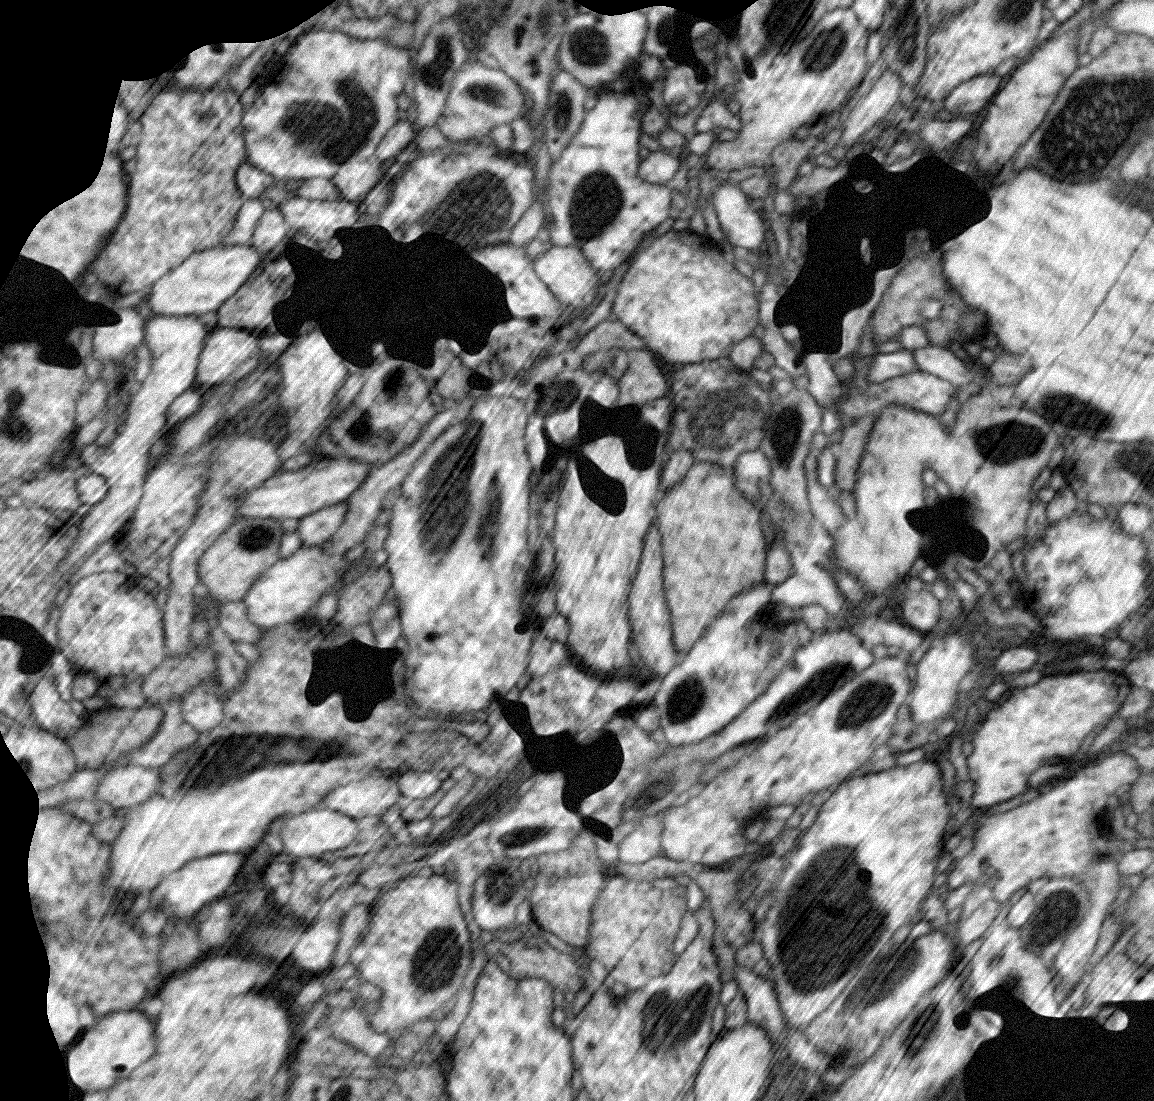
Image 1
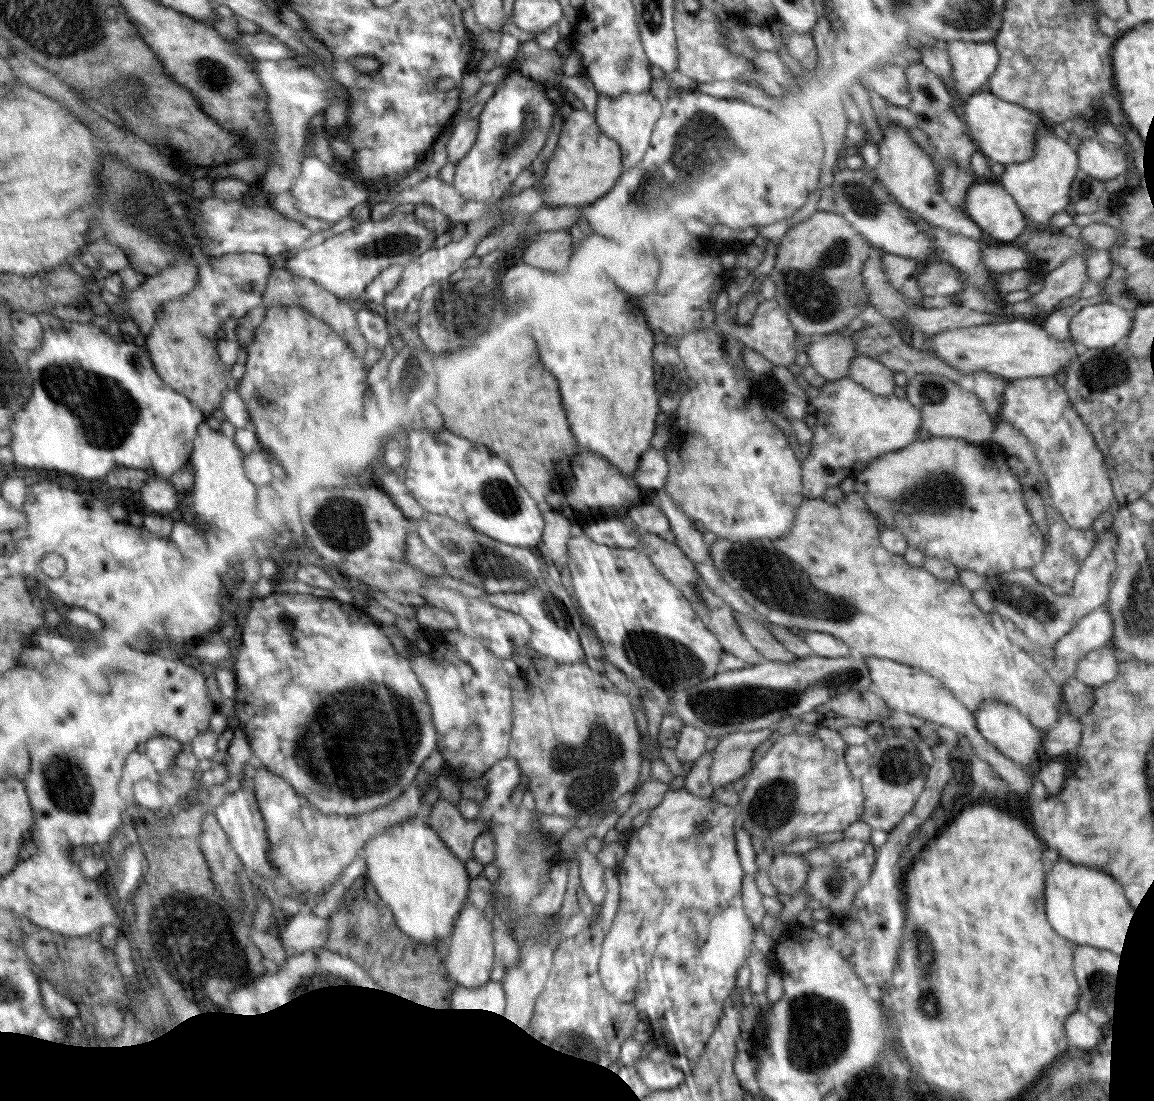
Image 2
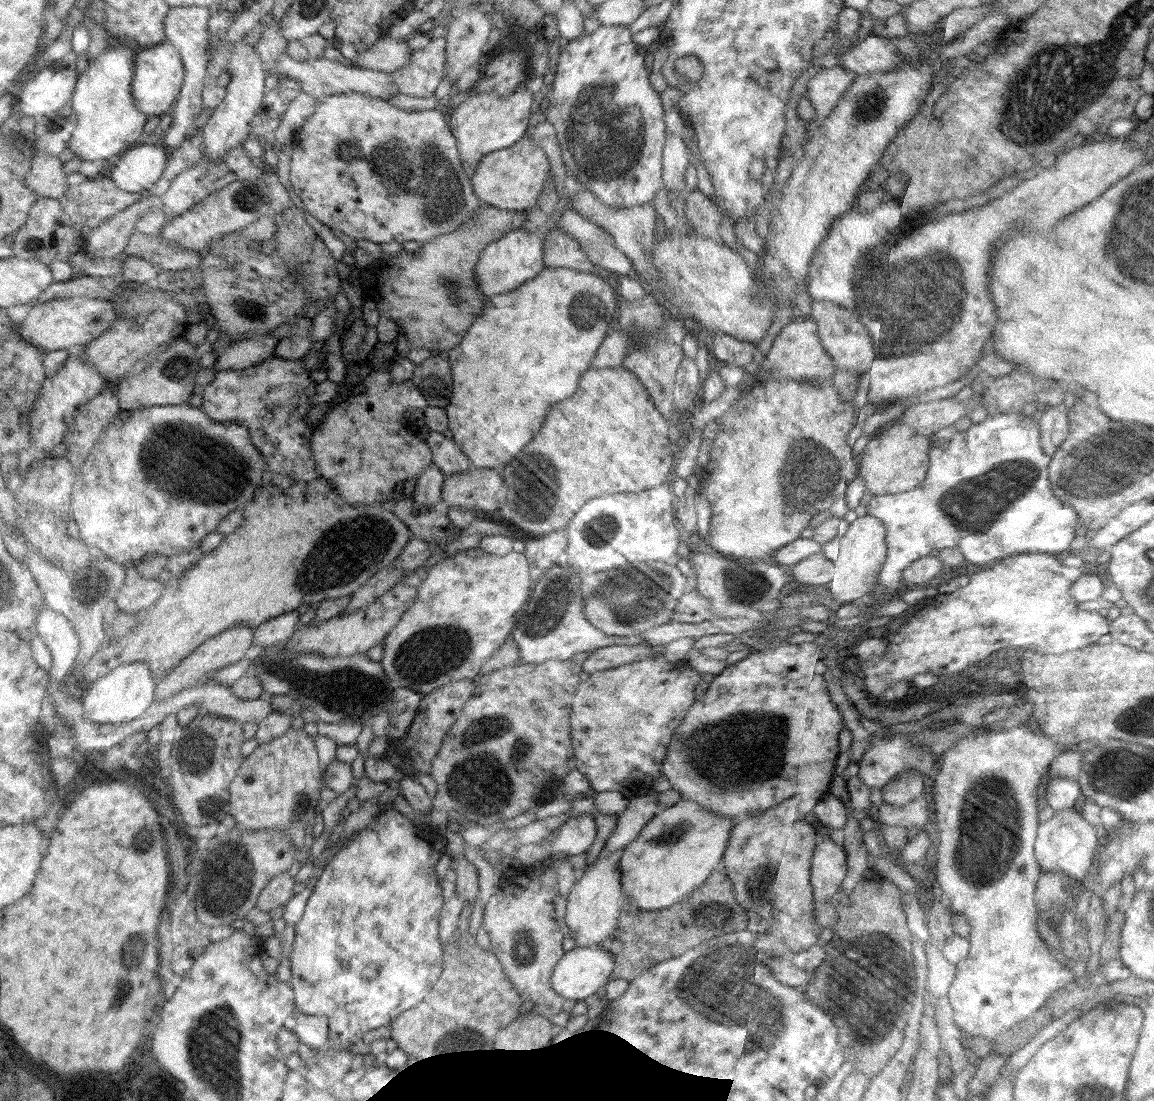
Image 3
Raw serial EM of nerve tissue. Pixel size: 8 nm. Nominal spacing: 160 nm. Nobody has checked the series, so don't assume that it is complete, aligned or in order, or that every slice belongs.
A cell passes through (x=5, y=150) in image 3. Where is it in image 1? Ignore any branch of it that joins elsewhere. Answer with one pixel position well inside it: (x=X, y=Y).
(x=11, y=417)

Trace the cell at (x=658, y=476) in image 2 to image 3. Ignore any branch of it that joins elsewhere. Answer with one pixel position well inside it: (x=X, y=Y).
(x=446, y=455)

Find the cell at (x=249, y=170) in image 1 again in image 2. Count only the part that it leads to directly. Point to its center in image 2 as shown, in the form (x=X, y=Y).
(x=973, y=62)

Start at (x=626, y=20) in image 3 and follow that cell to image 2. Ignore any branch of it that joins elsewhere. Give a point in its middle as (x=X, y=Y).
(x=532, y=15)

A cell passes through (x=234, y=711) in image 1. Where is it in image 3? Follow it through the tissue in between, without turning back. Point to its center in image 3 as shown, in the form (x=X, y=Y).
(x=307, y=543)

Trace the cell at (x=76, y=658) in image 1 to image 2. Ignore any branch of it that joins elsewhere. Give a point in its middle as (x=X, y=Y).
(x=1079, y=482)

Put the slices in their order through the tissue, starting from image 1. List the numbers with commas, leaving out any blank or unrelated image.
1, 2, 3

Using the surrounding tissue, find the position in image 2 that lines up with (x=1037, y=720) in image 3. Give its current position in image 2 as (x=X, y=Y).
(x=5, y=670)

